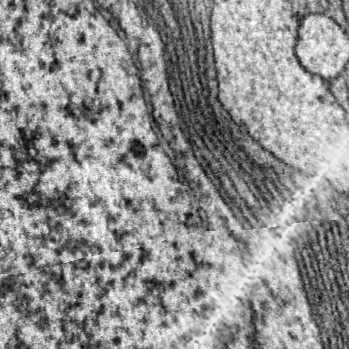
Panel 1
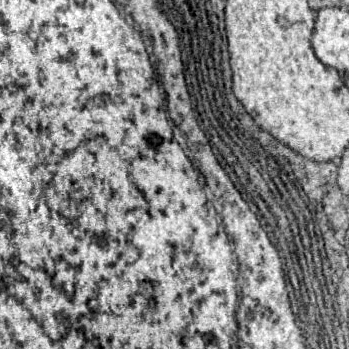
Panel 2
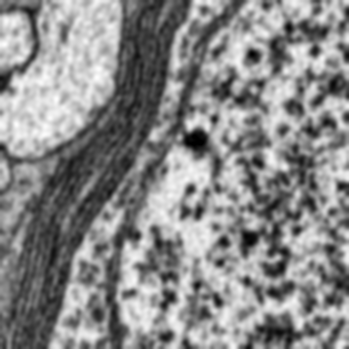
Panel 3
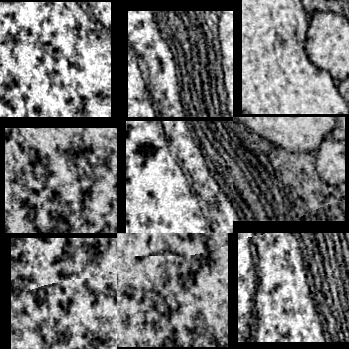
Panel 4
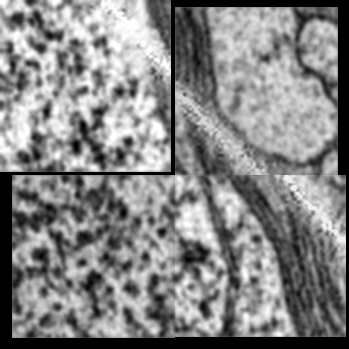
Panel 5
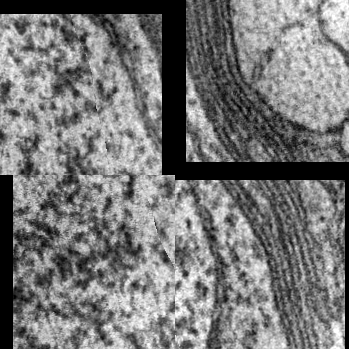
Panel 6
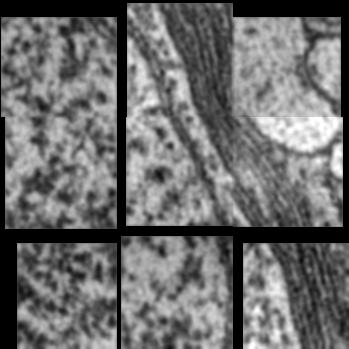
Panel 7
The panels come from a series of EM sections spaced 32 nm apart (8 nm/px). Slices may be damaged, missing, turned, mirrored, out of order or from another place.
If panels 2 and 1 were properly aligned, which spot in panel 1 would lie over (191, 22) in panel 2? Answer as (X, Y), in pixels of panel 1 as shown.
(175, 30)

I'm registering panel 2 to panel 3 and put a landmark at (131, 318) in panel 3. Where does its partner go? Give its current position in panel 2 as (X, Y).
(217, 318)

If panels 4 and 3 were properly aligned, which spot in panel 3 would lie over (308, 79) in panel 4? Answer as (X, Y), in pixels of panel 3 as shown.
(33, 78)

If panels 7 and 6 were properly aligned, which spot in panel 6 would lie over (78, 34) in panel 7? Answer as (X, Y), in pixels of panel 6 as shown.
(71, 47)

